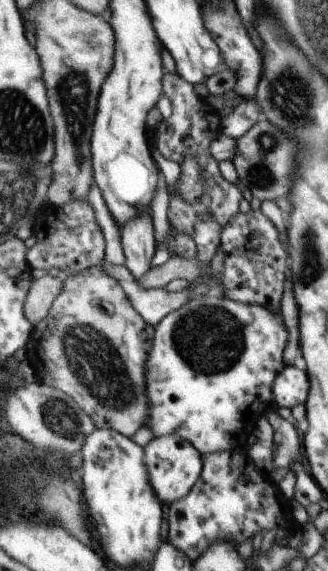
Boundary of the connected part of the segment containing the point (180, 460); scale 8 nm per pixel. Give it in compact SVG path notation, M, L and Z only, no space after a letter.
M155 436L147 446L145 446L145 462L151 470L151 482L157 490L157 494L161 496L163 504L165 502L175 502L175 500L183 500L185 496L189 496L189 492L193 490L193 486L199 482L203 470L205 470L205 456L203 452L197 450L197 446L183 438L183 436Z

